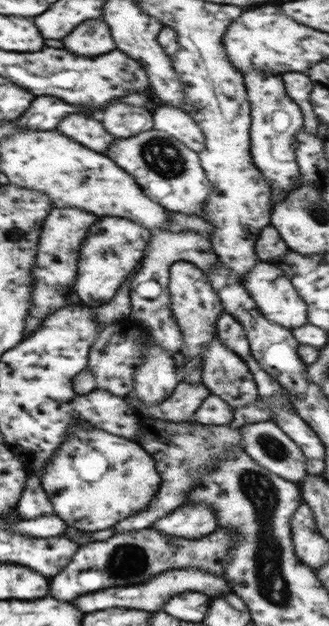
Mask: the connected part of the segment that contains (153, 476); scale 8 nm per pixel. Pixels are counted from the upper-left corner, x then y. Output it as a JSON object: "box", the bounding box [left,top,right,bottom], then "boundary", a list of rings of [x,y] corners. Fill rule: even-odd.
{"box":[40,420,162,532],"boundary":[[[82,420],[72,422],[72,427],[73,432],[55,451],[40,476],[54,513],[71,528],[95,532],[147,510],[162,483],[151,454],[137,442],[109,434]]]}

